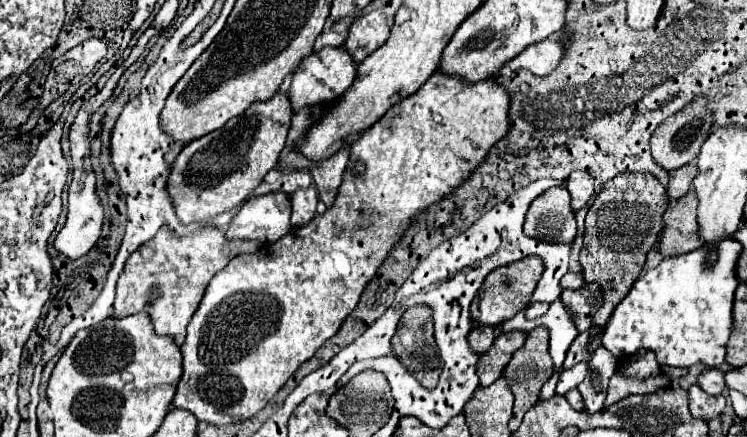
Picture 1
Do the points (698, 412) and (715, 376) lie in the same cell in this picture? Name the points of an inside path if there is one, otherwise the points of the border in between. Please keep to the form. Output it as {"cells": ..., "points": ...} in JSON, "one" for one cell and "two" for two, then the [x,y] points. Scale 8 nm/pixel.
{"cells":"two","points":[[697,384],[707,394],[710,394],[711,396],[720,396],[723,394]]}

